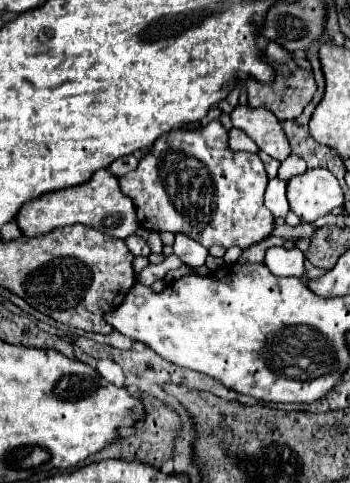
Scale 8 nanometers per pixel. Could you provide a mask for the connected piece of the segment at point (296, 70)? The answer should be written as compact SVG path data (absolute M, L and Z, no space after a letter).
M269 43L265 49L265 59L271 61L271 65L279 71L279 79L271 83L271 87L263 87L261 83L255 83L255 79L247 79L247 89L249 89L249 107L265 107L269 109L279 121L285 119L295 119L299 113L307 107L307 103L313 99L317 85L313 79L311 65L305 55L295 55L279 47L277 43Z

